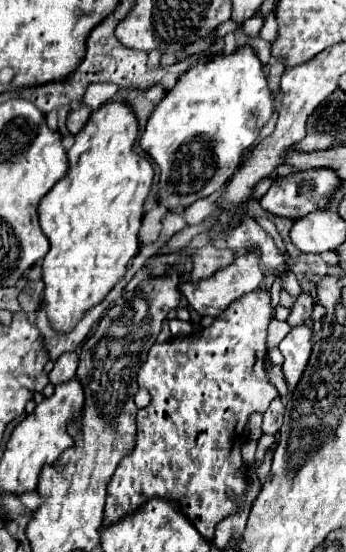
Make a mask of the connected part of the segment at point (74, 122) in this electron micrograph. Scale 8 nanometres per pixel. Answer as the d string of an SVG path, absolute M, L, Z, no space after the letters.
M82 103L78 109L72 109L72 111L68 113L68 121L66 121L68 131L70 131L72 135L76 135L76 133L84 127L84 123L88 121L88 115L90 115L90 107L88 107L86 103Z

